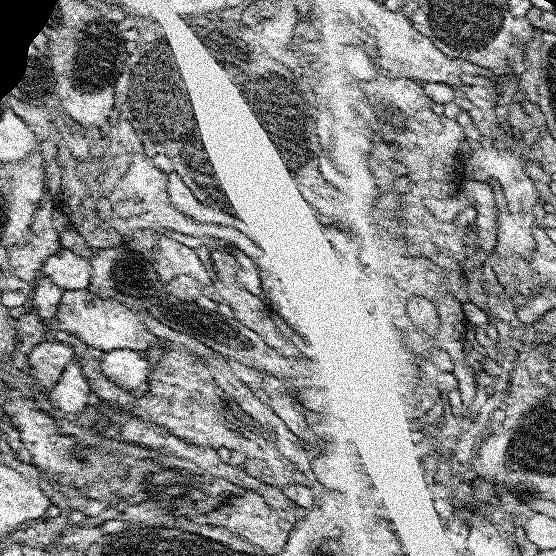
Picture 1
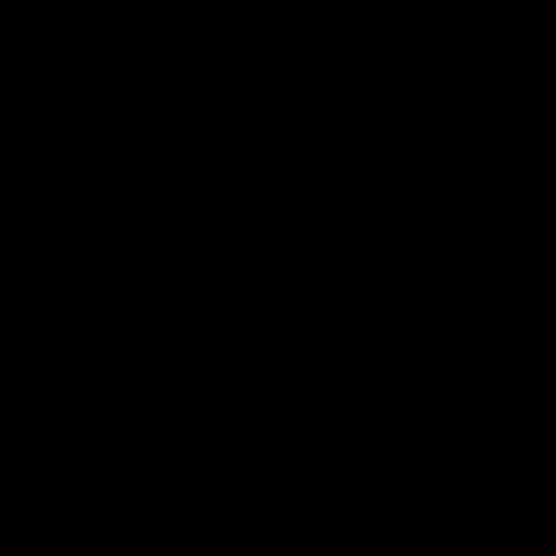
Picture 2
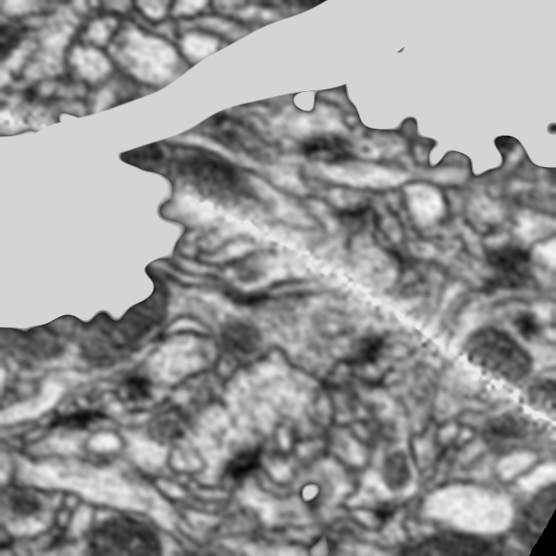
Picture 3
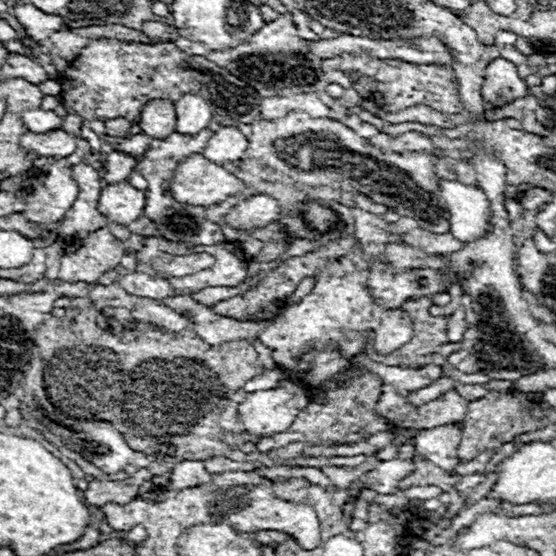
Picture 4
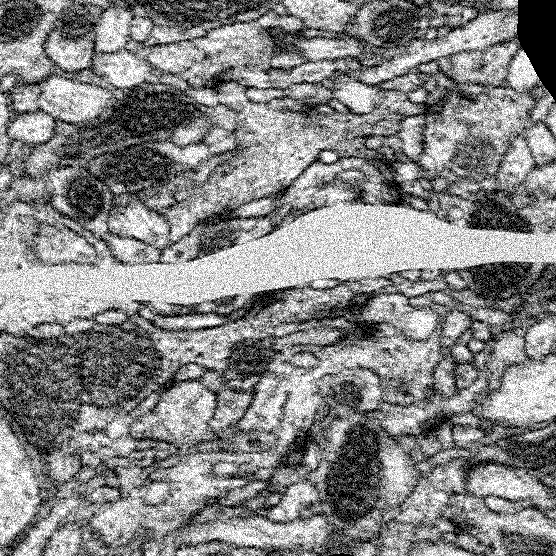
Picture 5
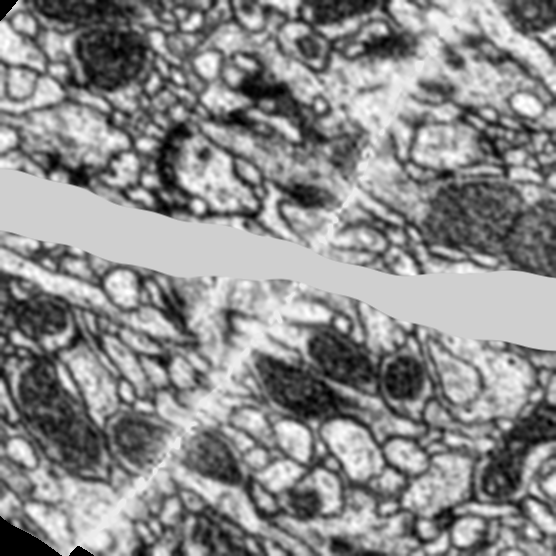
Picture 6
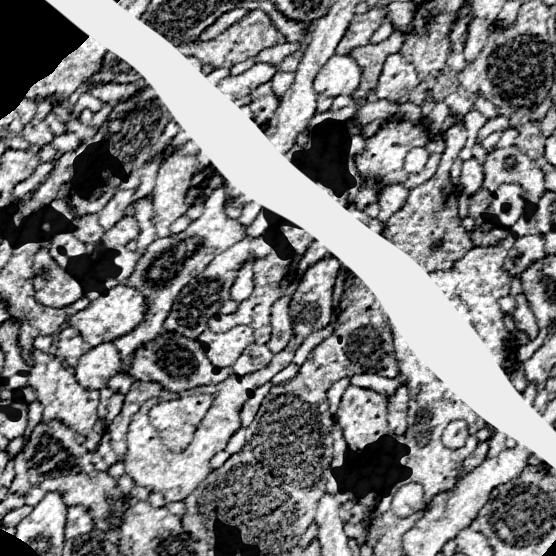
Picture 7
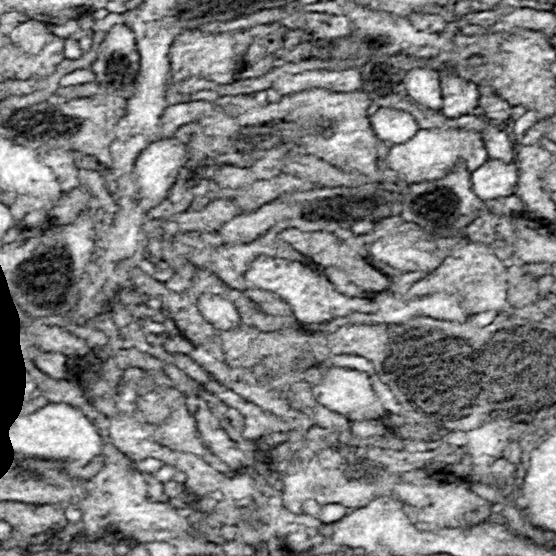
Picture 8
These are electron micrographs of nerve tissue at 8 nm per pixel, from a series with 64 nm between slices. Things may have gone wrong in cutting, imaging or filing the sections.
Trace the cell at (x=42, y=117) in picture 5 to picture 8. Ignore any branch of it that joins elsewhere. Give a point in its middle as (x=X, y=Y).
(x=491, y=180)

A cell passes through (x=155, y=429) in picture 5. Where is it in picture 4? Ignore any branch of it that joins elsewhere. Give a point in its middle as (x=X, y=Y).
(x=266, y=413)

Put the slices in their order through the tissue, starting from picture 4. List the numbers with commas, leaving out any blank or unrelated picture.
4, 8, 1, 3, 7, 6, 5

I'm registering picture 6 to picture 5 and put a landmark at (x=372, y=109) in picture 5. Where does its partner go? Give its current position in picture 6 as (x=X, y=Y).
(x=122, y=269)

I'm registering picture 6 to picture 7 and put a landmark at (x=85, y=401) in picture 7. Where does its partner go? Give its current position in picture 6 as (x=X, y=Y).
(x=442, y=461)

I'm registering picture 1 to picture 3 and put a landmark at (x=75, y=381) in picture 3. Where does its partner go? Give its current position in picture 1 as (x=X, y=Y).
(x=287, y=54)

